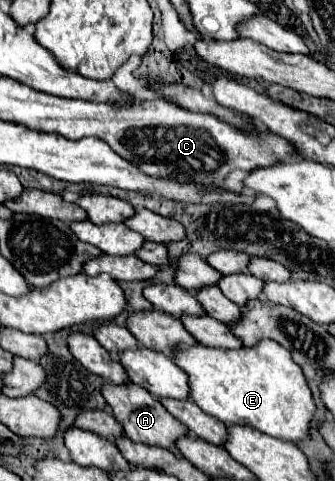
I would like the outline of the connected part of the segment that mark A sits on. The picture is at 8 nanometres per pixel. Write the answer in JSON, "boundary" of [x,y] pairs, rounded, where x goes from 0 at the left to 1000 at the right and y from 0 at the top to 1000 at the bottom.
{"boundary":[[[310,794],[310,832],[328,840],[340,869],[364,881],[370,902],[382,902],[382,911],[394,911],[400,919],[430,919],[430,923],[460,923],[460,927],[484,927],[513,936],[525,948],[543,948],[525,931],[525,911],[537,911],[543,902],[561,902],[561,890],[531,877],[484,840],[472,827],[460,827],[454,819],[442,819],[442,811],[376,794],[376,798],[334,798],[334,794]]]}

